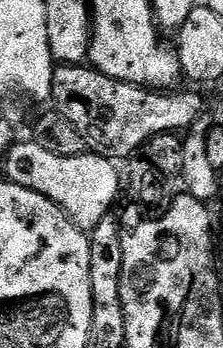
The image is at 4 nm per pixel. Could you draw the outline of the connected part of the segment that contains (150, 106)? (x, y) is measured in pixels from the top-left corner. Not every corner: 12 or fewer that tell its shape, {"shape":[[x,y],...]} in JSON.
{"shape":[[54,67],[50,98],[87,147],[126,160],[186,132],[200,95]]}

